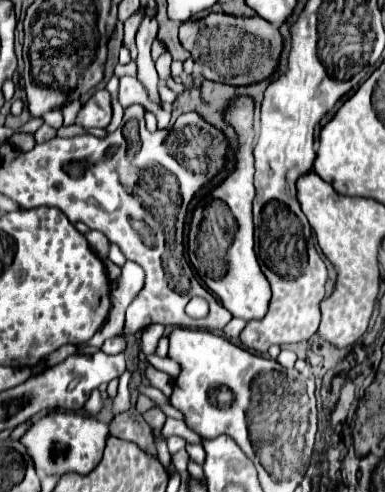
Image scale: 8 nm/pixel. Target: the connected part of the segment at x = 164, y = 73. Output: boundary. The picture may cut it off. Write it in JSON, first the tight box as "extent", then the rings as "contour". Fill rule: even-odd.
{"extent":[157,52,173,84],"contour":[[[169,52],[163,54],[163,56],[157,60],[157,72],[159,72],[159,80],[161,80],[163,84],[171,78],[171,62],[173,62],[173,58],[171,58]]]}

